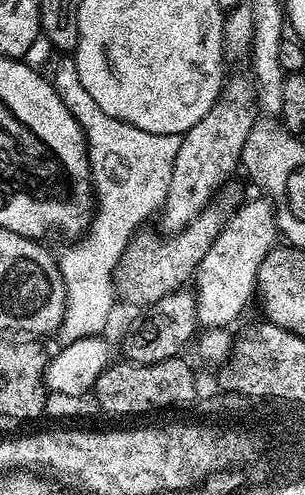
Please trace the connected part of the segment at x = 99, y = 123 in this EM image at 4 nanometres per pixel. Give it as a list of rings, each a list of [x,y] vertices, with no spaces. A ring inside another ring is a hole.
[[[74,60],[64,61],[67,62],[56,71],[54,80],[65,107],[83,128],[96,203],[86,233],[64,244],[67,246],[57,253],[61,279],[67,292],[65,315],[59,324],[57,337],[63,345],[68,345],[77,339],[97,337],[104,332],[103,328],[111,317],[111,307],[117,303],[115,268],[131,238],[140,232],[142,225],[139,224],[162,210],[163,200],[169,191],[169,179],[173,179],[173,159],[177,159],[181,137],[177,133],[157,135],[153,131],[141,131],[141,127],[133,127],[121,119],[113,119],[113,115],[105,115],[93,100],[93,95],[89,95],[81,84]]]

